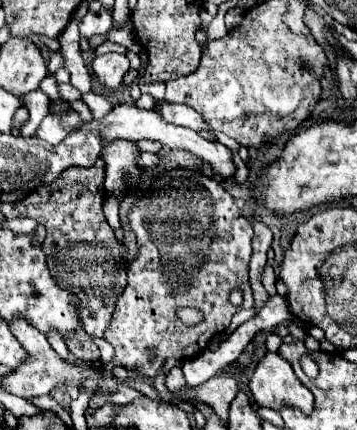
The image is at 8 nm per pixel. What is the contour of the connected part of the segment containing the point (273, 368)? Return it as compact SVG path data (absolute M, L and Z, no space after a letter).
M265 354L265 358L257 364L253 378L251 378L251 394L257 406L271 408L271 410L281 410L281 408L299 408L303 414L311 414L313 410L313 394L299 382L295 376L293 368L289 362L285 362L279 354Z

